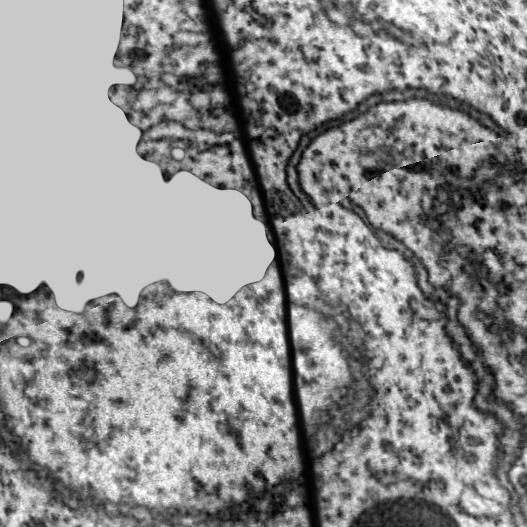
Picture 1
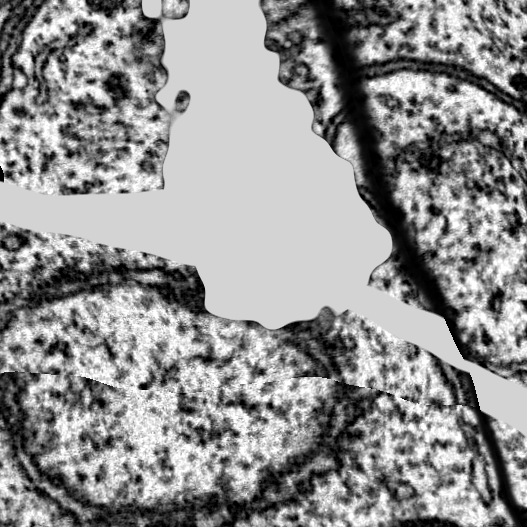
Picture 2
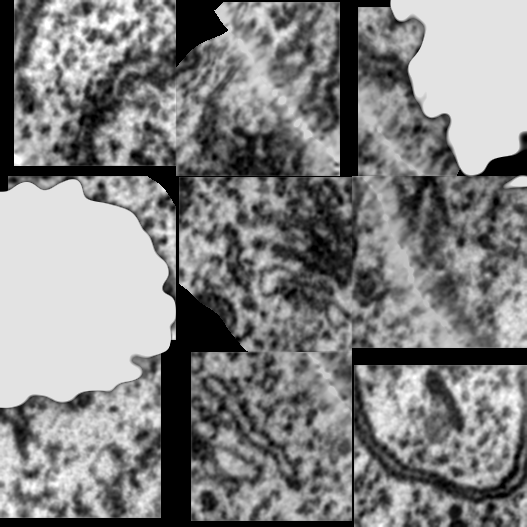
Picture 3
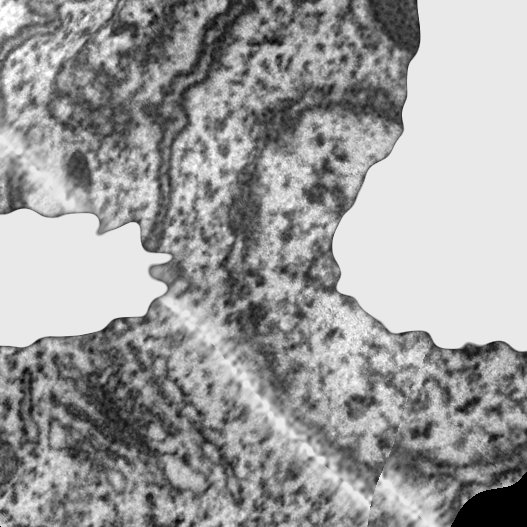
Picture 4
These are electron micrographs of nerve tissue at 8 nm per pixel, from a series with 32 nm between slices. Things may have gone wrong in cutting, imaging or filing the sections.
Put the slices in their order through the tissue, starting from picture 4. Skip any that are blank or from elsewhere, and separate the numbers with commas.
4, 3, 1, 2

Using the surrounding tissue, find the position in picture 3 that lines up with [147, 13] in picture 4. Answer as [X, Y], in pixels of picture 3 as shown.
[273, 16]

